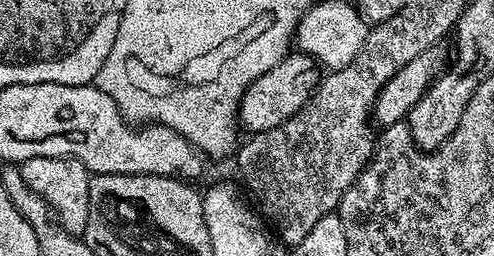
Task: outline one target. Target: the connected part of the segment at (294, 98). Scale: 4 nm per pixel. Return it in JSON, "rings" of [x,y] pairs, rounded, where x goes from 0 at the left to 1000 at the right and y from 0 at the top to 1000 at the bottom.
{"rings":[[[605,195],[585,199],[583,215],[571,227],[571,242],[563,242],[563,258],[538,273],[538,289],[530,289],[530,305],[516,313],[494,359],[482,441],[492,512],[496,500],[496,520],[516,523],[555,508],[555,492],[571,492],[579,461],[611,430],[611,414],[640,355],[640,332],[650,309],[652,281],[636,227]]]}

